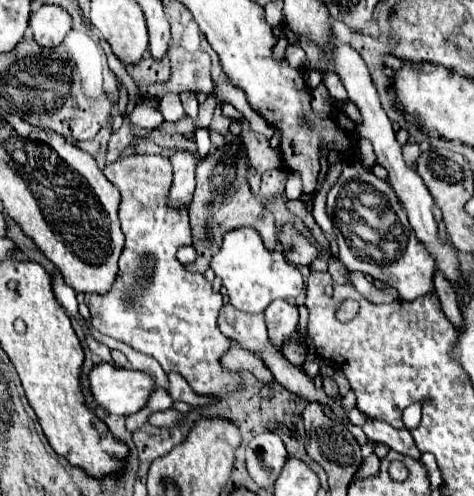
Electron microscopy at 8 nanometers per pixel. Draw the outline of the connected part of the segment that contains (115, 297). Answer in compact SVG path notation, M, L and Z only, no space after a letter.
M125 155L105 165L103 173L121 191L119 219L125 233L125 249L119 257L119 275L111 291L103 295L89 293L85 297L85 303L91 311L91 325L99 333L119 339L133 349L157 359L165 373L175 371L183 375L197 395L241 391L241 375L221 367L221 357L231 347L231 339L227 339L217 327L217 313L223 305L223 297L213 289L213 283L207 281L205 275L187 271L175 257L179 247L191 245L191 227L187 207L171 207L167 203L167 191L171 189L173 179L169 159L161 155Z

